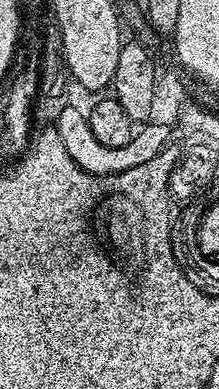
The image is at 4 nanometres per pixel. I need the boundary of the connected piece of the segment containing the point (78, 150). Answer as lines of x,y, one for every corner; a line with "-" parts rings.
65,103
60,108
60,113
53,126
59,133
59,137
62,138
67,153
70,154
77,167
82,168
94,177
112,177
119,172
125,172
127,169
133,169
138,165
143,165
146,161
151,161
152,157
157,156
168,146
169,135
173,133
172,128
169,129
163,123
151,123
142,130
141,128
136,130
134,137
126,145
107,146
99,141
91,131
88,116
84,113
84,110
81,111
71,103

